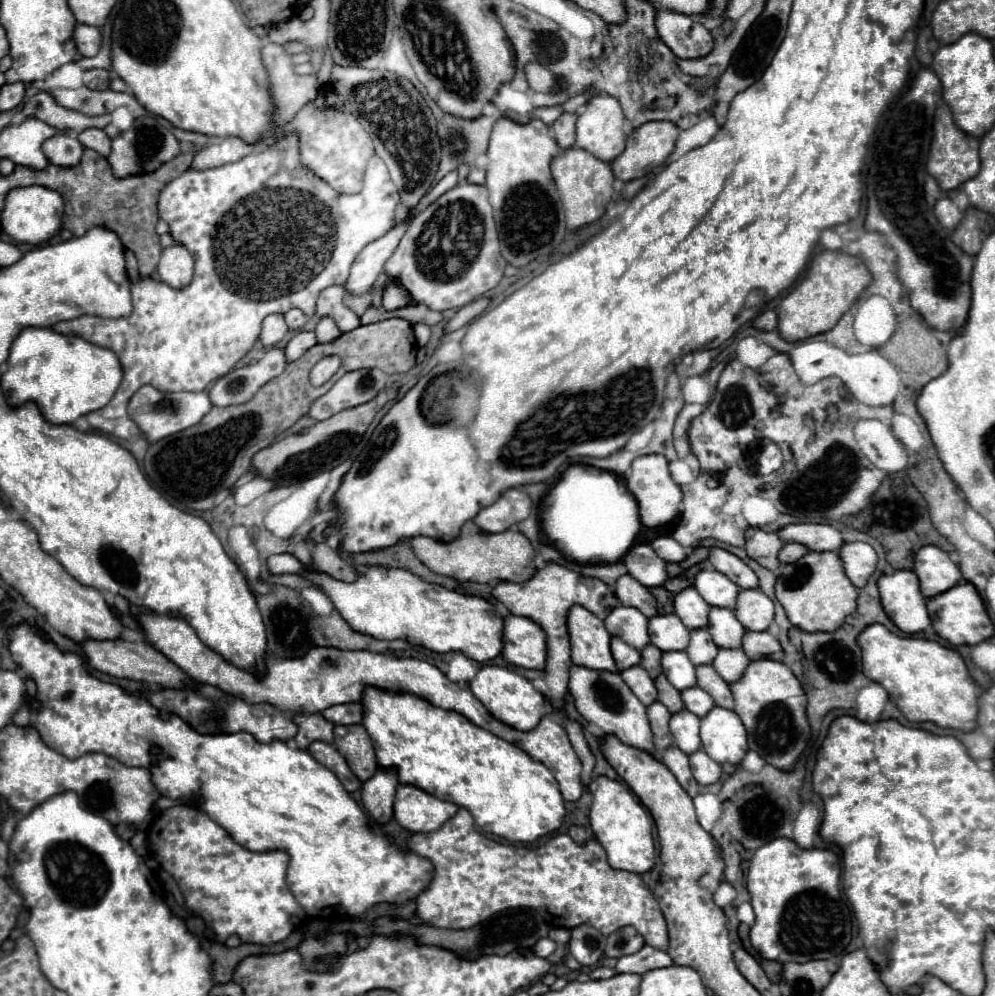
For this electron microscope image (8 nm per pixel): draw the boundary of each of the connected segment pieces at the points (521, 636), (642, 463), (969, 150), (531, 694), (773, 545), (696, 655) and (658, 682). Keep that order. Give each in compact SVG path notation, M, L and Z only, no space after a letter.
M507 615L503 619L503 659L525 669L545 667L545 633L527 617Z
M641 455L633 461L631 469L625 473L627 489L633 493L639 505L639 517L645 527L661 527L669 523L681 507L681 489L677 483L673 483L669 471L667 471L667 459L663 455Z
M941 103L935 111L933 143L931 143L931 151L929 151L929 159L927 159L927 171L929 171L929 175L933 175L937 179L939 187L943 191L955 189L979 173L979 139L973 135L967 135L953 123L951 111L945 103Z
M497 665L481 667L479 673L473 677L473 681L469 683L469 687L495 719L519 731L531 731L539 723L539 719L547 715L543 695L531 685L529 679L521 677L517 671L509 667L497 667Z
M749 527L747 539L745 539L745 551L751 559L755 559L759 565L767 569L777 569L777 553L783 547L783 541L775 533L765 533L763 529Z
M693 629L691 631L691 643L687 645L687 651L685 651L689 655L691 663L709 665L715 659L717 651L719 651L719 647L713 643L707 629Z
M663 673L655 679L655 687L657 687L657 691L659 691L657 701L663 703L671 713L677 713L677 711L683 709L683 701L681 701L679 691L667 681L667 677L665 677Z

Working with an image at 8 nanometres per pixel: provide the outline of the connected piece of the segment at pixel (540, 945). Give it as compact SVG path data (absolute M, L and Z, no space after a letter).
M541 939L541 941L537 941L537 945L533 947L533 953L535 953L537 957L549 957L553 951L555 951L555 943L553 943L551 939Z

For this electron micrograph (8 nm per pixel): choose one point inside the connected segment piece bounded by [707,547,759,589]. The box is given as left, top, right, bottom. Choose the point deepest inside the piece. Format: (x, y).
(727, 563)

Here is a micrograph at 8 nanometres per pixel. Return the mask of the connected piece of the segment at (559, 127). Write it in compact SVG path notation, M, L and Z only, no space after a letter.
M561 113L561 117L551 125L551 133L561 149L569 149L575 145L575 113Z

